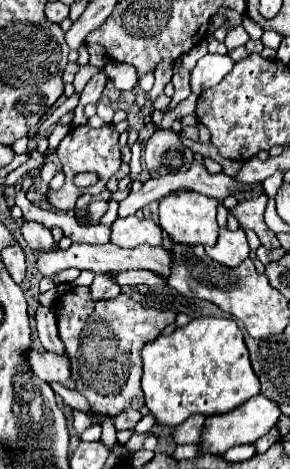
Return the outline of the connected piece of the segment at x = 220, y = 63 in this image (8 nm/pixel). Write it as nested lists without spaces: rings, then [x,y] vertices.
[[[207,54],[203,56],[195,68],[191,70],[191,92],[193,94],[201,94],[205,88],[211,88],[215,84],[219,84],[233,68],[233,60],[229,58],[229,54]]]

